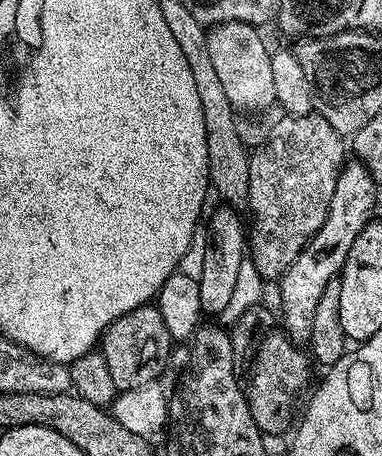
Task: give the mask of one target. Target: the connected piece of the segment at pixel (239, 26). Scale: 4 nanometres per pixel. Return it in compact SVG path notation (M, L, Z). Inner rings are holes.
M226 21L214 29L208 31L207 45L209 46L210 58L213 68L221 79L222 89L229 97L230 103L237 112L260 111L275 104L276 95L274 91L273 72L271 63L271 50L267 49L261 35L248 23L244 21Z

